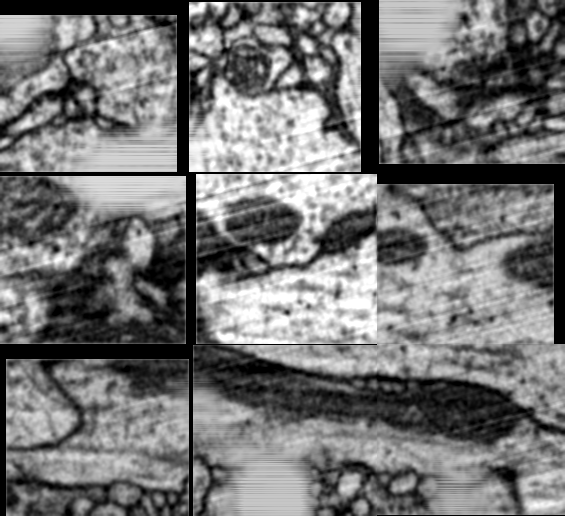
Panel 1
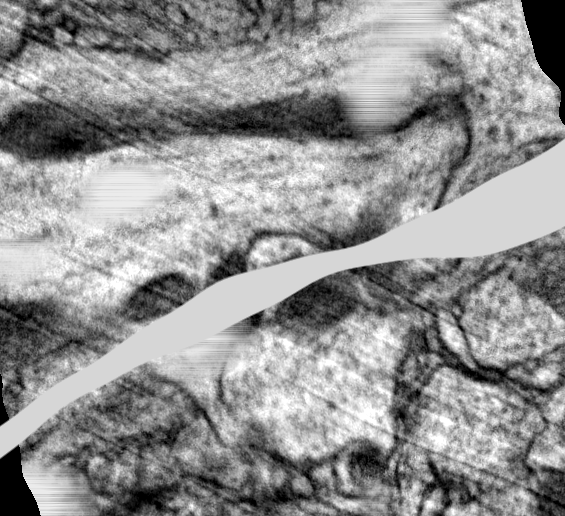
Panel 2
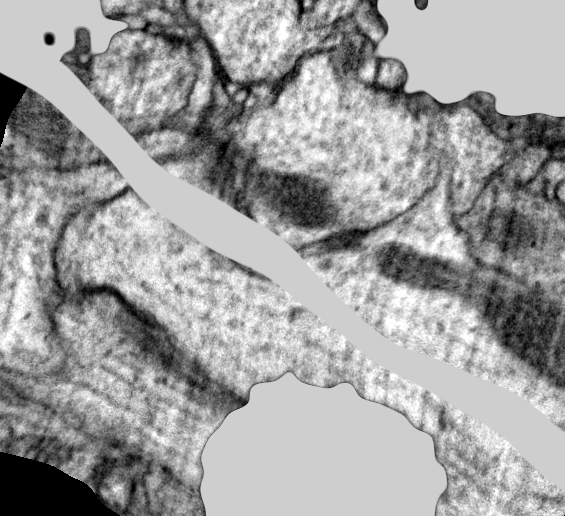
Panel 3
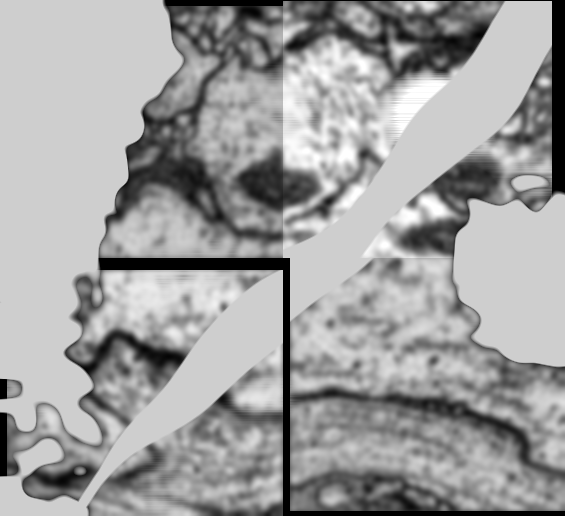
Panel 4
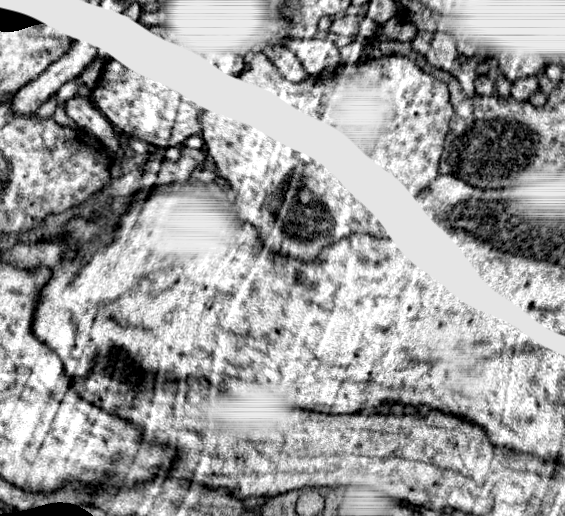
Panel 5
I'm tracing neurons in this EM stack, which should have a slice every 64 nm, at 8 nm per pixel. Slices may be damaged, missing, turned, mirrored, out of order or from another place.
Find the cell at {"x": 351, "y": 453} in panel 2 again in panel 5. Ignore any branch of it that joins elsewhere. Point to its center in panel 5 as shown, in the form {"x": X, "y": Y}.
{"x": 289, "y": 67}

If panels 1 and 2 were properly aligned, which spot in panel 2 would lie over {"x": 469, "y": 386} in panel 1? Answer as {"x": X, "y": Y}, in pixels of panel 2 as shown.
{"x": 55, "y": 158}

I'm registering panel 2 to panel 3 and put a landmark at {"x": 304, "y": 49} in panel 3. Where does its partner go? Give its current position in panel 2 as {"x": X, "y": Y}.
{"x": 406, "y": 442}

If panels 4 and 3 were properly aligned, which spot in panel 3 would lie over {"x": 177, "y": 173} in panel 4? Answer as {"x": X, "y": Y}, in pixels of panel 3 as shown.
{"x": 229, "y": 149}

